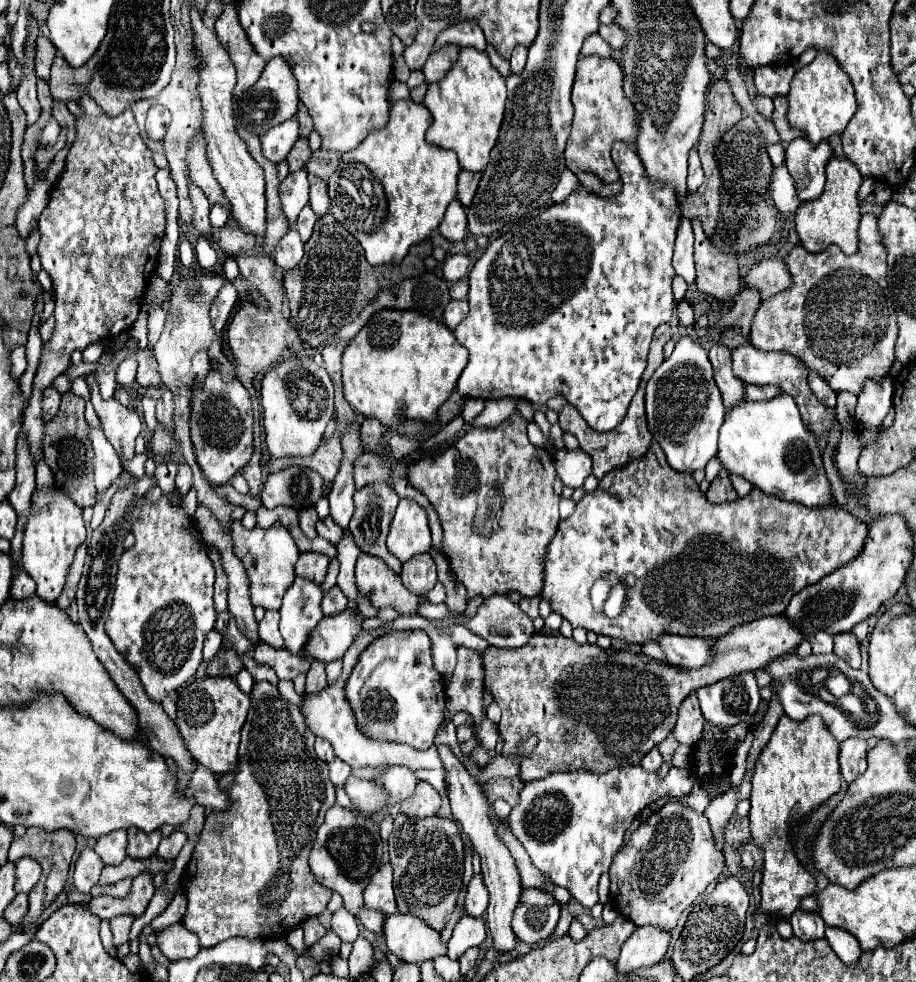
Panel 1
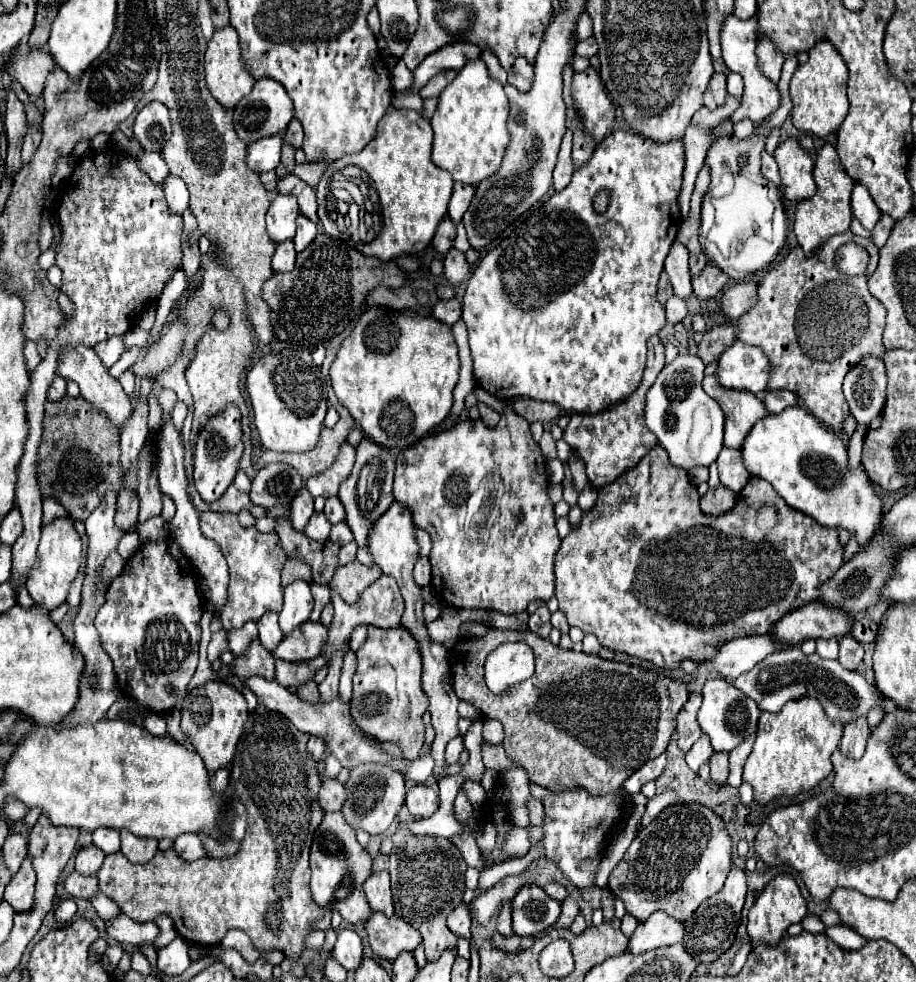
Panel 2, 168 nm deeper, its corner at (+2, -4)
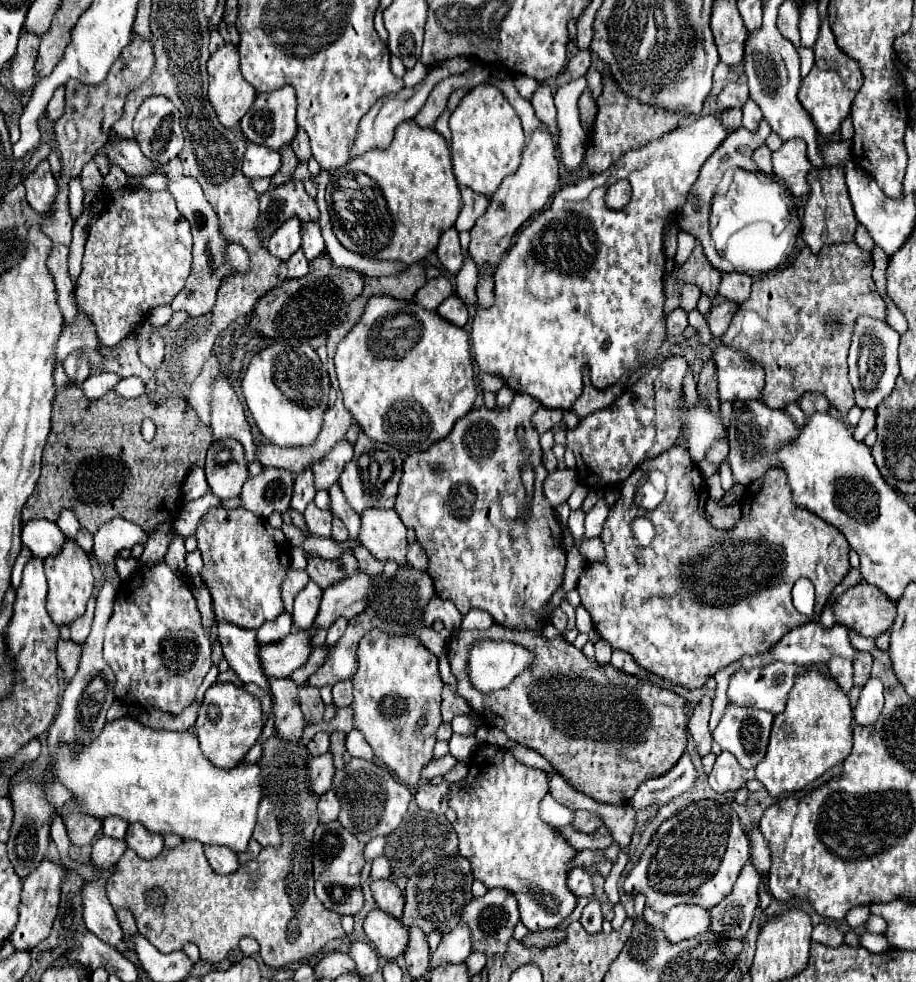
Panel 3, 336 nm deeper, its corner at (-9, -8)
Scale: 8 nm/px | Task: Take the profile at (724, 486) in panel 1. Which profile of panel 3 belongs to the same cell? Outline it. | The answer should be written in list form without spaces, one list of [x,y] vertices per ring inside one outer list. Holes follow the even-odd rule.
[[[707,500],[705,512],[707,512],[707,520],[711,522],[711,526],[719,528],[719,530],[731,530],[741,518],[741,506],[739,504],[719,506],[715,500]]]

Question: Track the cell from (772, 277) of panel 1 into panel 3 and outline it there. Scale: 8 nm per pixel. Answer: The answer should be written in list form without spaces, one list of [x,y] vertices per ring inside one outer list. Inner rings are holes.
[[[725,300],[725,302],[717,302],[717,304],[709,310],[709,314],[705,316],[705,320],[707,320],[707,324],[709,324],[709,328],[711,328],[711,332],[713,332],[715,338],[721,338],[721,332],[727,330],[729,320],[731,320],[735,308],[737,308],[735,302]]]

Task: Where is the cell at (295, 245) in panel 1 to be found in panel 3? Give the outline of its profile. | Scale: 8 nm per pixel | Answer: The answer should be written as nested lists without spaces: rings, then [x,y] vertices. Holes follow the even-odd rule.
[[[297,250],[297,252],[287,260],[287,268],[289,268],[287,278],[301,278],[301,276],[307,274],[307,270],[309,270],[309,262],[305,260],[303,252]]]

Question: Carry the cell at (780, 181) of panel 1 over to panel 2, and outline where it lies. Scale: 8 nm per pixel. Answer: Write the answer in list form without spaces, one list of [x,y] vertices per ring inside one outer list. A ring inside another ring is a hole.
[[[762,152],[762,174],[764,174],[766,180],[774,182],[780,192],[784,192],[782,180],[780,180],[780,172],[778,172],[778,164],[776,164],[776,160],[774,160],[770,154],[766,154],[766,152]]]

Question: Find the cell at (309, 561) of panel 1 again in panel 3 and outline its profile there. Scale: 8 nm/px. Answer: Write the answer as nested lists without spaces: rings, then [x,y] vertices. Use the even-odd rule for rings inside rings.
[[[289,568],[287,576],[285,576],[283,584],[281,584],[281,598],[283,598],[287,614],[293,614],[291,612],[293,600],[297,596],[297,592],[301,592],[301,588],[305,588],[307,582],[309,582],[309,576],[307,576],[305,570],[293,570],[293,568]]]

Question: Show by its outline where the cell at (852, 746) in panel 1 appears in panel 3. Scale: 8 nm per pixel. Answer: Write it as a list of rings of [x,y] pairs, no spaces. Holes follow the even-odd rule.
[[[871,678],[869,682],[865,682],[859,702],[853,710],[855,724],[873,726],[881,714],[881,708],[883,708],[883,682],[879,678]]]

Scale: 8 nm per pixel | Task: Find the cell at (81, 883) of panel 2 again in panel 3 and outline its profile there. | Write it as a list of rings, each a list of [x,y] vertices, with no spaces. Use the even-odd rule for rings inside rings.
[[[43,860],[39,864],[39,868],[25,878],[23,892],[21,892],[21,904],[19,904],[19,920],[7,940],[13,944],[15,950],[19,950],[19,952],[31,950],[49,936],[51,924],[53,924],[57,908],[59,908],[59,894],[61,894],[63,878],[65,878],[65,870],[59,864],[49,862],[49,860]]]

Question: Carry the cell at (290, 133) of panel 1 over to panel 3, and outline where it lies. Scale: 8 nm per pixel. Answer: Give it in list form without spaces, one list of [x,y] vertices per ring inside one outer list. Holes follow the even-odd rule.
[[[249,144],[243,154],[243,172],[247,178],[269,178],[281,166],[279,152],[259,144]]]

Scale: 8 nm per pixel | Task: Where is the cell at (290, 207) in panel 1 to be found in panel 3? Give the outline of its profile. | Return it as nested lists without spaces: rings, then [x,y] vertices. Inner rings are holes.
[[[289,218],[269,240],[267,250],[279,258],[281,262],[287,262],[293,252],[299,250],[301,244],[301,222],[297,218]]]

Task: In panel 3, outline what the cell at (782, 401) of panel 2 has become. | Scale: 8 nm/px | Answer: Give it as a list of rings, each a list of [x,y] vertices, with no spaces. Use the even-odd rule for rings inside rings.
[[[805,394],[801,400],[797,400],[801,410],[805,412],[805,416],[813,416],[815,412],[829,412],[831,406],[829,406],[829,400],[825,400],[825,396],[821,394]]]

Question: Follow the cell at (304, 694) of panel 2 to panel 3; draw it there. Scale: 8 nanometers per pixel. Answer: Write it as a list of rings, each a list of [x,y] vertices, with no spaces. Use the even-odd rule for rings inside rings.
[[[301,686],[297,694],[299,694],[299,704],[301,704],[301,710],[303,710],[305,722],[307,724],[321,722],[325,704],[323,704],[323,700],[319,696],[319,690],[313,688],[313,686]]]

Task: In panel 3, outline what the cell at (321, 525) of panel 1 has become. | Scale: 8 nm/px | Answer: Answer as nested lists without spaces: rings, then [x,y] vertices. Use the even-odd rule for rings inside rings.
[[[309,504],[309,508],[305,508],[303,512],[305,522],[309,526],[309,532],[313,536],[331,536],[331,512],[329,510],[321,510],[315,504]]]

